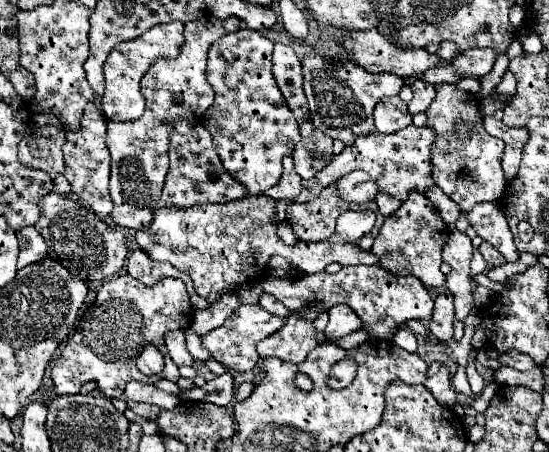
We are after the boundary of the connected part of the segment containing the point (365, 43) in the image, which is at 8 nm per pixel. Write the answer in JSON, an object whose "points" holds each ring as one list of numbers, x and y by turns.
{"points":[[377,28,373,30,363,30,363,32,349,32,349,36,345,36,343,48,359,62,359,66,363,66,367,72,375,74,375,72,393,72,401,78,413,76,413,74,423,74,427,68,435,68,439,66,439,56,429,54,427,50,403,50,397,48,393,44,389,44]]}

